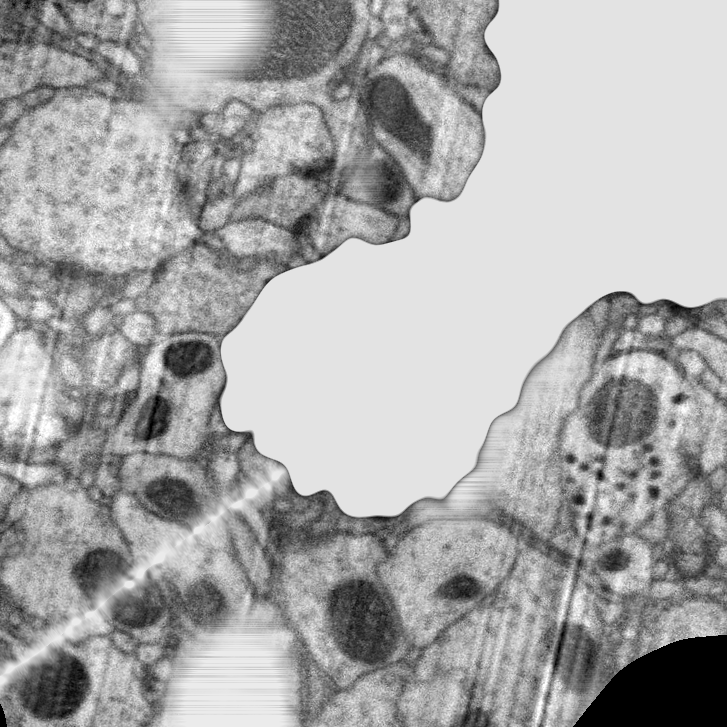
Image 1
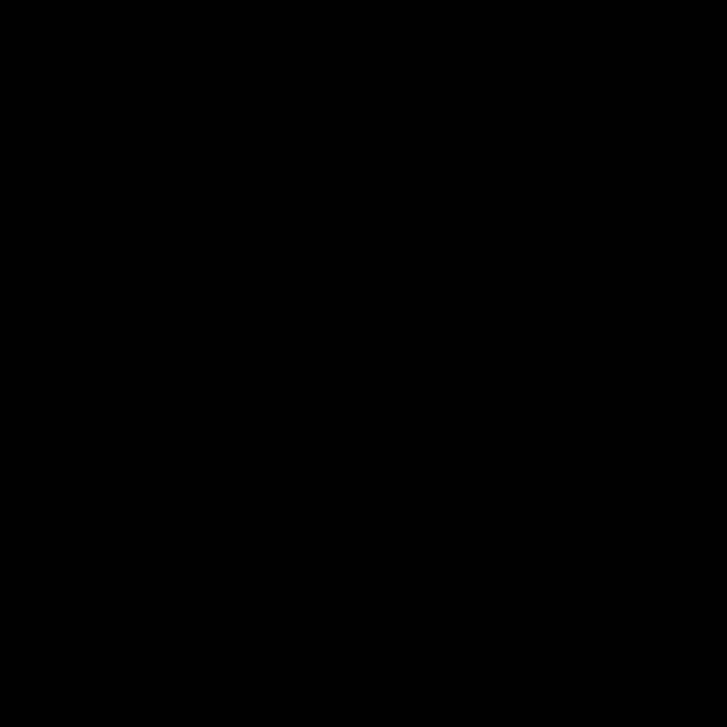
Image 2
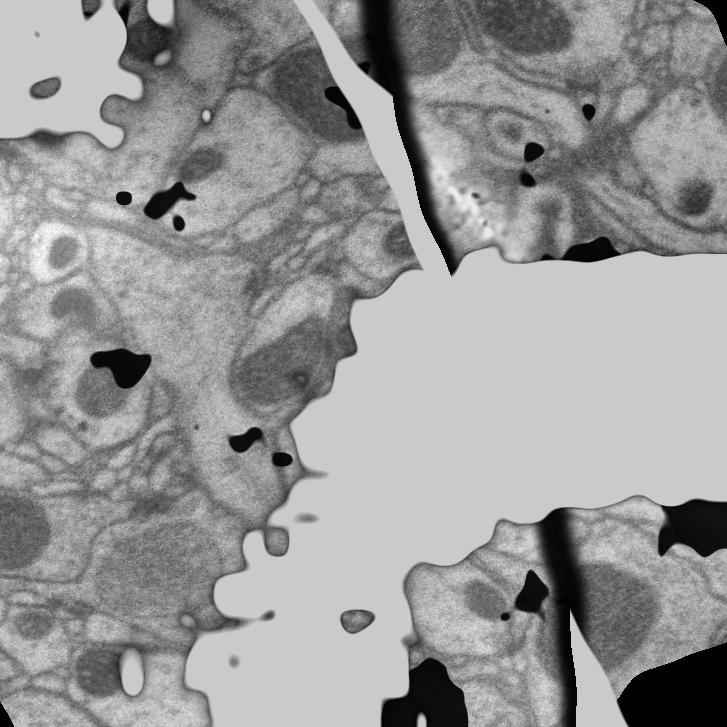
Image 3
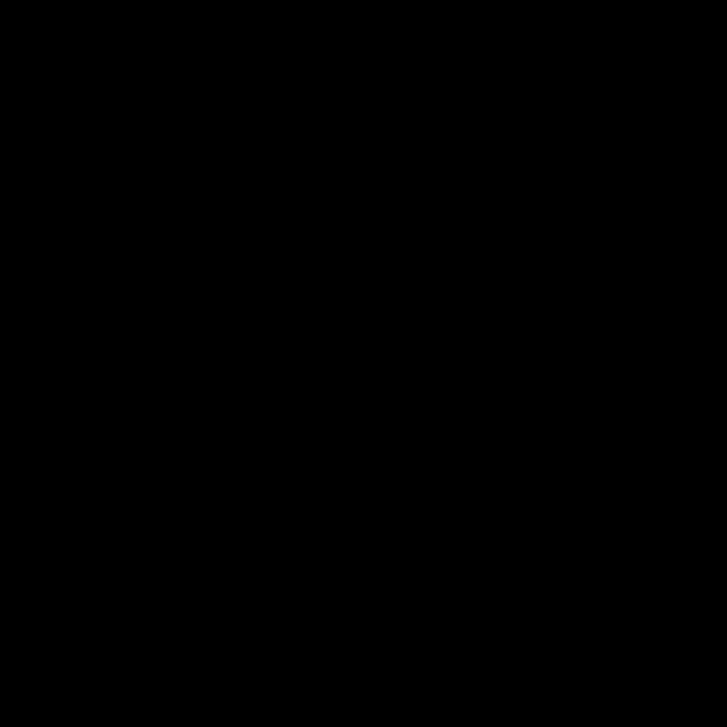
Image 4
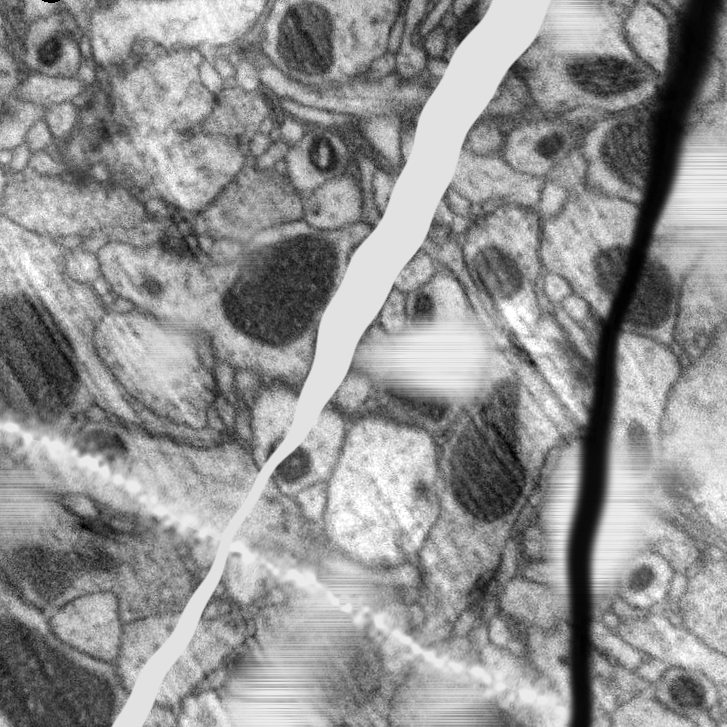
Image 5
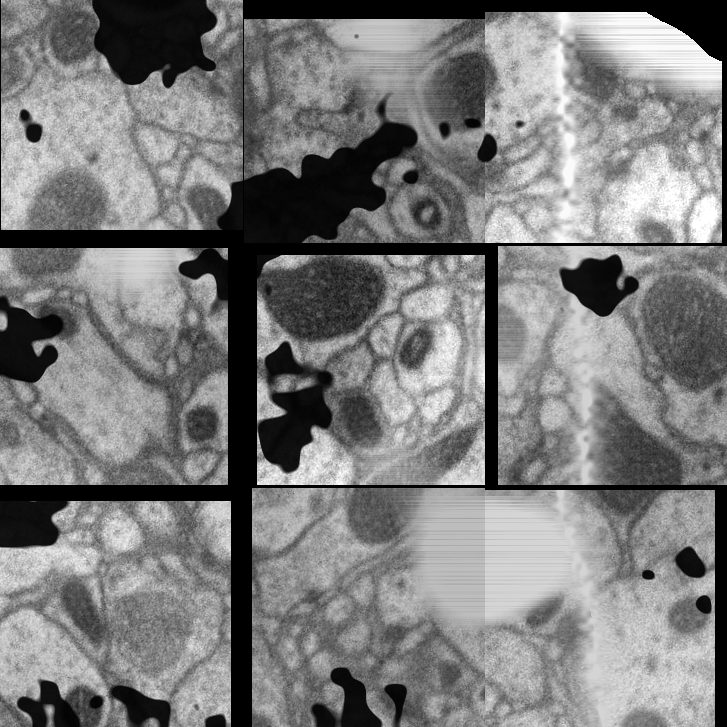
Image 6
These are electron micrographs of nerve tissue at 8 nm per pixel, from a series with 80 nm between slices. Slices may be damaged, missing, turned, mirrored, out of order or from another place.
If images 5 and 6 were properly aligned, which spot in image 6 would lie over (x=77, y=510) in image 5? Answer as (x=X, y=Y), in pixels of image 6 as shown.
(x=17, y=389)

